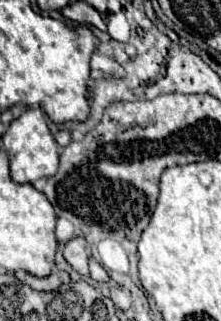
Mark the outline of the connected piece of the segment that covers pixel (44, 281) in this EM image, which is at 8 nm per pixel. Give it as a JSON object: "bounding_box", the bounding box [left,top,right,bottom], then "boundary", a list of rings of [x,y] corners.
{"bounding_box":[24,273,62,291],"boundary":[[[26,273],[24,281],[26,281],[32,289],[36,289],[36,291],[56,291],[56,289],[62,285],[58,273],[52,273],[52,275],[48,275],[48,277],[36,277],[36,275],[28,275],[28,273]]]}

